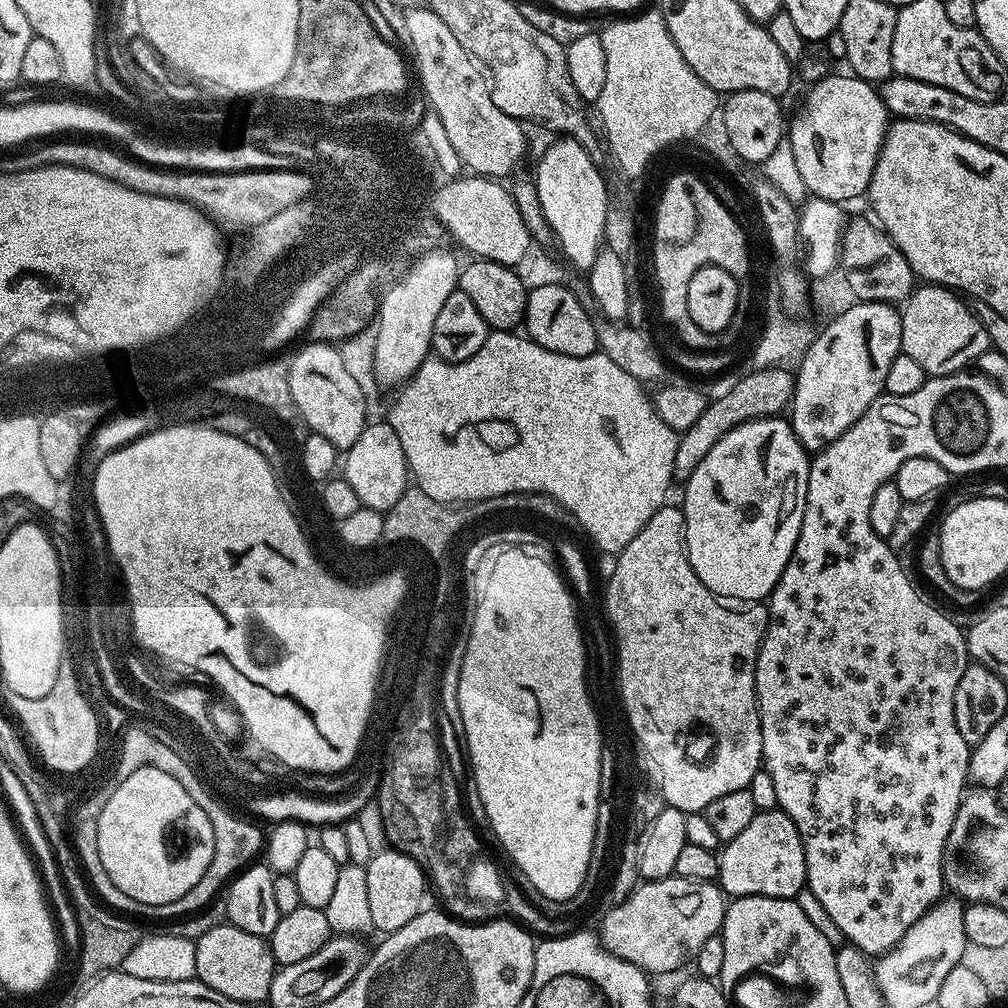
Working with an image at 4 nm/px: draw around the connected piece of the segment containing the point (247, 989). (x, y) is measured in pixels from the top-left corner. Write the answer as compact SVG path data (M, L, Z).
M225 922L214 926L214 930L196 940L196 979L206 982L206 986L214 986L214 990L226 994L226 998L257 1005L267 1001L270 982L277 971L278 965L267 939L258 934L246 934L246 930L238 930L233 924Z

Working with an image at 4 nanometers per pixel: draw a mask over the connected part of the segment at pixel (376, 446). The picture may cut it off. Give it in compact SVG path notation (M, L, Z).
M387 422L372 423L365 423L362 434L358 434L358 442L354 442L354 446L343 453L342 479L350 482L363 507L386 513L410 487L410 473L406 454L402 454L402 442L398 442L398 434L394 434Z

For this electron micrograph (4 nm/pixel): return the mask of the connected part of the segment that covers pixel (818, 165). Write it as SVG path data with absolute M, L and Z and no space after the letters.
M851 74L827 76L807 91L796 117L791 117L786 128L786 143L794 150L794 162L798 162L804 187L823 200L861 199L874 174L890 113L873 85Z

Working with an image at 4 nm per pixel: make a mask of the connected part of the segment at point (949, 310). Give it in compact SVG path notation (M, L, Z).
M943 286L920 287L904 301L900 312L903 355L914 358L929 377L961 372L983 352L989 351L986 330L975 312L955 291Z

